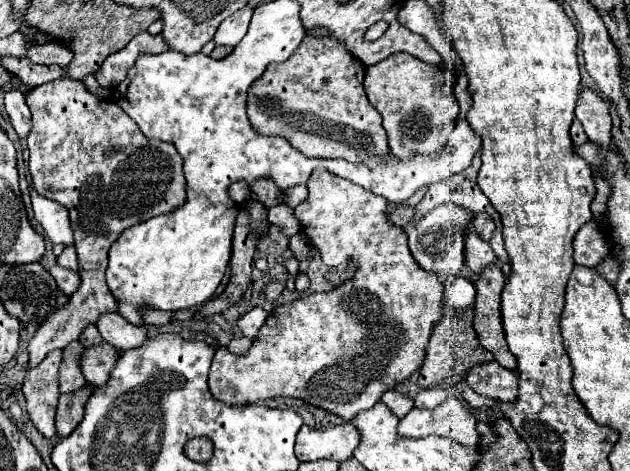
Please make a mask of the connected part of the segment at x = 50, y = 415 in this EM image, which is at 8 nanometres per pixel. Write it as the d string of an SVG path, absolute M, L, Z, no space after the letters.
M50 351L46 359L42 359L36 367L26 371L24 377L24 397L26 397L26 409L34 423L34 427L46 437L56 439L56 403L60 397L58 391L58 367L62 363L62 351Z

